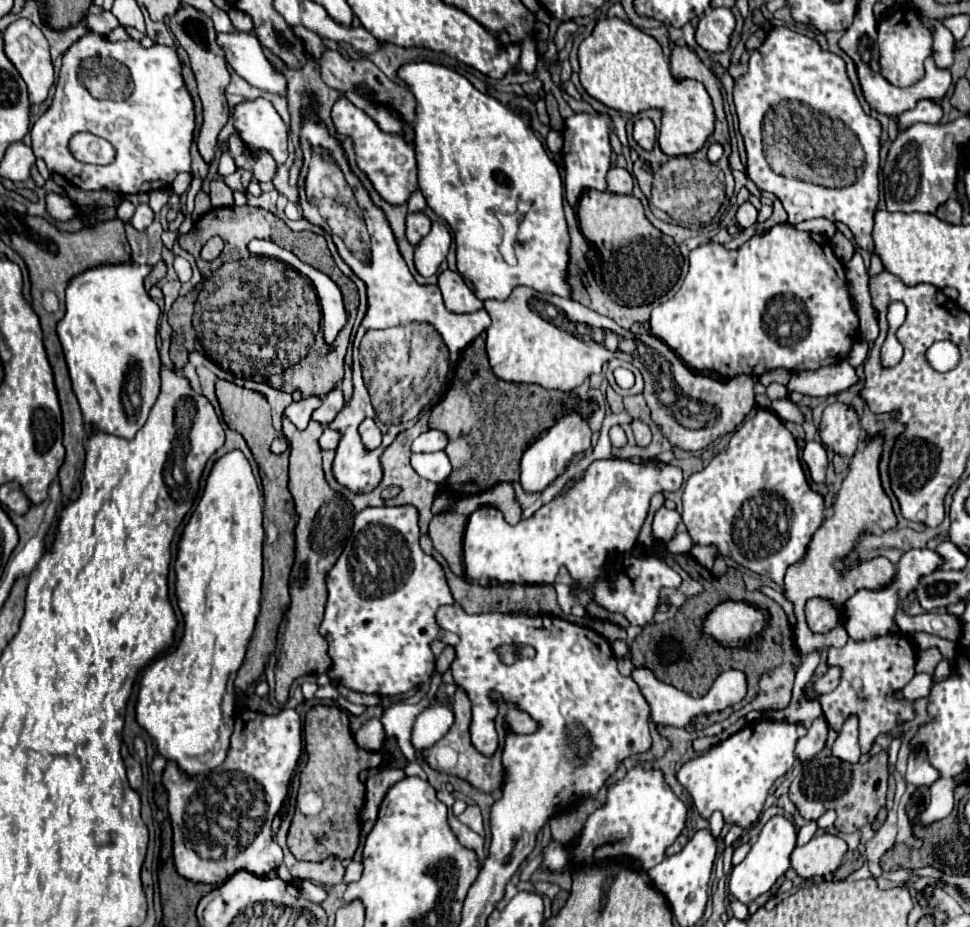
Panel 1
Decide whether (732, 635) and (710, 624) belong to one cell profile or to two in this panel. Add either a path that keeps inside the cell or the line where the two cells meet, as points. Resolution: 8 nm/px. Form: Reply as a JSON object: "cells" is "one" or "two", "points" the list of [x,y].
{"cells":"one","points":[[721,629]]}

